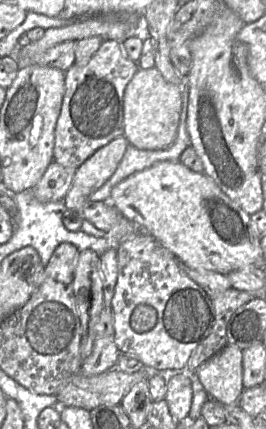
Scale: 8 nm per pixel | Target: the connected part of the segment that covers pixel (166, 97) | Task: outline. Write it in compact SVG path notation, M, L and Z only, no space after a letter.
M138 69L126 86L123 100L124 137L141 150L164 150L176 140L182 109L180 86L168 83L157 69Z

